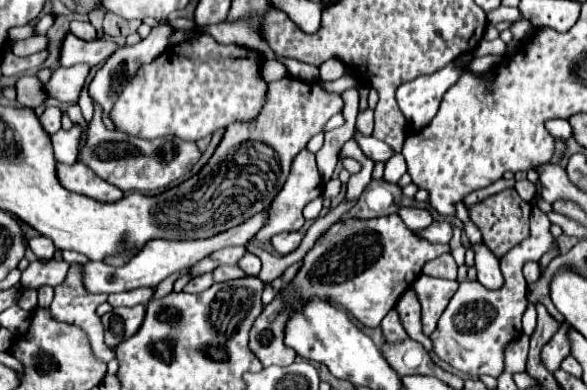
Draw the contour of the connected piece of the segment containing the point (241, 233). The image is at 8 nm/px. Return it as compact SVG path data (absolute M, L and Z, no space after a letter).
M269 206L263 208L259 214L255 214L253 218L249 218L247 222L243 222L243 224L231 228L231 230L225 230L225 232L221 232L217 236L205 238L205 240L151 240L151 242L147 242L147 246L143 246L141 254L135 256L123 268L113 268L113 266L107 266L105 262L83 264L83 272L85 272L83 274L83 282L85 282L87 290L91 290L91 292L105 292L105 294L125 292L125 290L133 290L133 288L139 288L139 286L155 288L169 274L197 264L201 258L209 256L211 252L215 252L219 248L245 246L263 228L263 224L267 224L267 218L269 218Z

